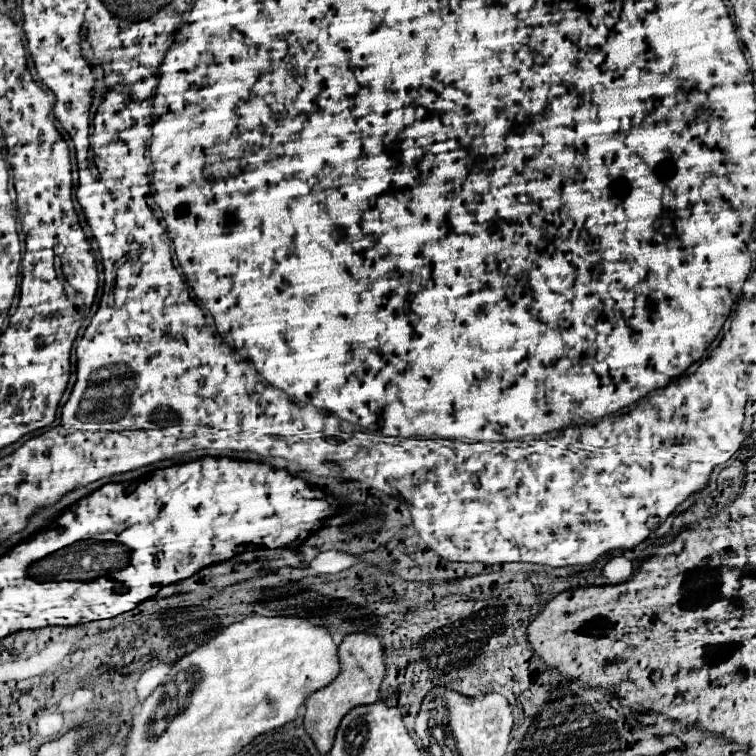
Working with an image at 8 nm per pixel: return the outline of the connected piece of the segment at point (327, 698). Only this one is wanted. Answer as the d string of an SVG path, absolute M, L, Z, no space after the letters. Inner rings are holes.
M371 633L347 635L339 645L339 663L341 663L341 671L339 671L337 679L331 685L327 685L327 687L315 691L313 695L309 695L307 701L305 701L305 709L307 709L305 711L305 717L307 717L305 731L313 739L317 751L321 755L327 755L331 751L339 723L353 707L369 705L369 703L377 701L379 685L385 677L383 647L381 647L379 637L371 635ZM309 719L317 719L317 725L311 725Z

